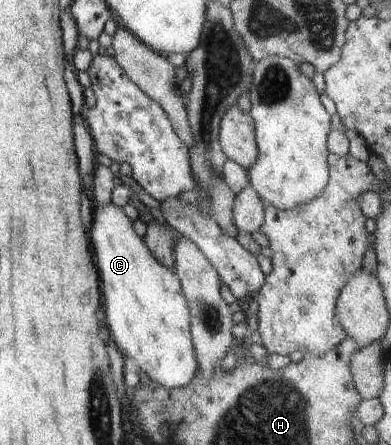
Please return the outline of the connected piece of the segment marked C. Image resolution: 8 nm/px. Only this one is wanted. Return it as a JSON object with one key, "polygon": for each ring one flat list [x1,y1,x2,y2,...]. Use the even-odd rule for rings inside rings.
{"polygon":[[96,205,89,231,95,267,103,281,105,315,117,351,133,359,148,380,165,387,181,389,200,371,191,338,189,305,173,270,157,263,144,241,133,231,133,222,117,205]]}

